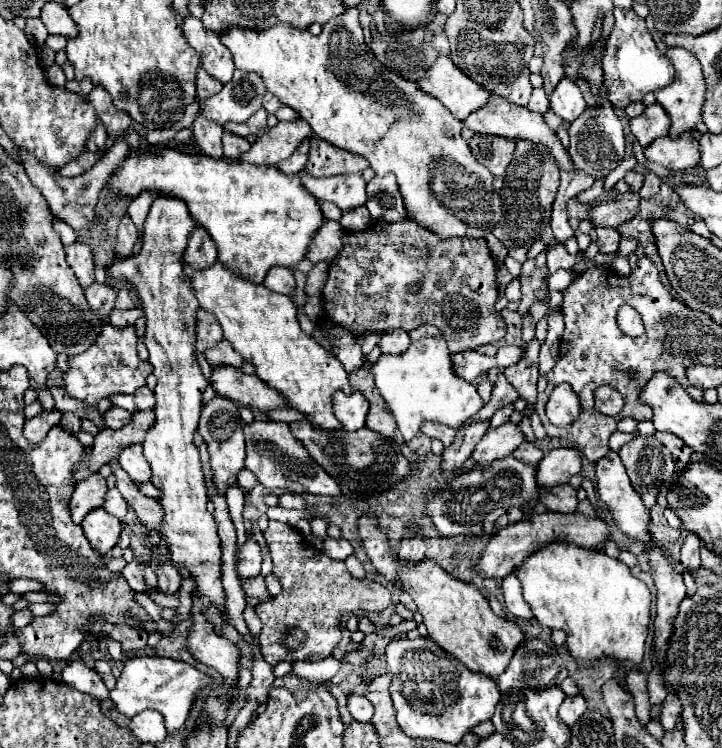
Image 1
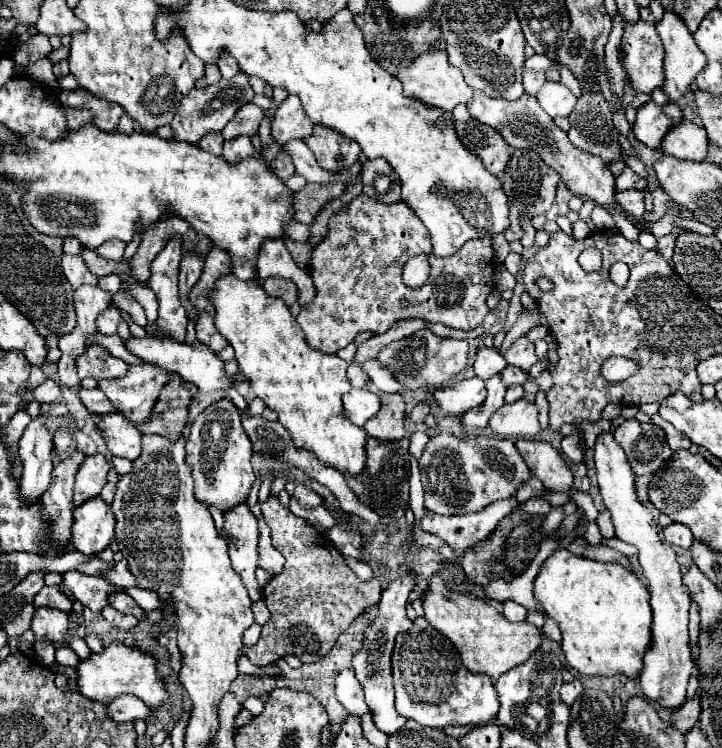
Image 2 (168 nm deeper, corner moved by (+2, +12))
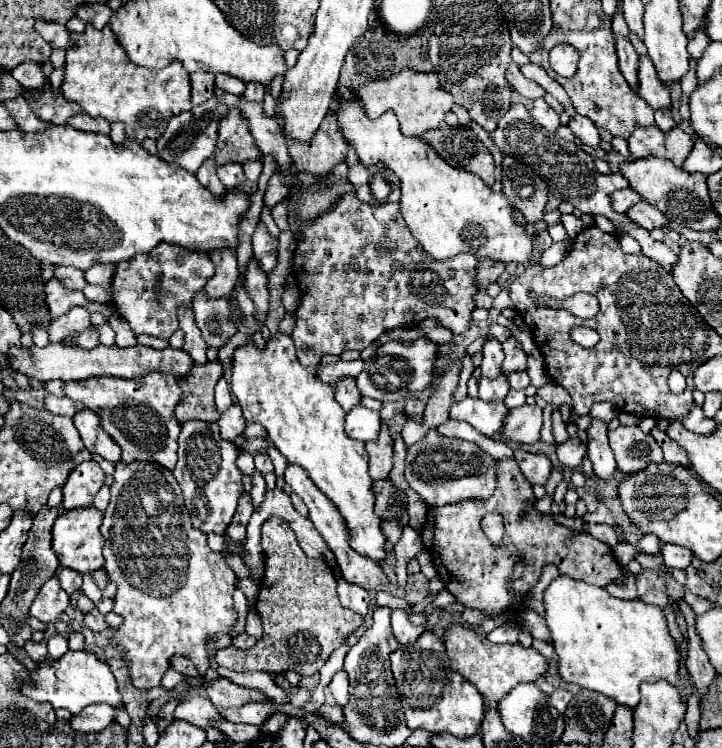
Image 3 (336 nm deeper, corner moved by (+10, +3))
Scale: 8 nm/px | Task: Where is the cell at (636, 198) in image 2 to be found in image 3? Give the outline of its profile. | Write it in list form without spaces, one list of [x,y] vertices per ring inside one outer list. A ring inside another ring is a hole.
[[[638,201],[636,205],[632,205],[626,213],[636,225],[644,227],[644,229],[654,229],[654,227],[666,227],[668,221],[662,213],[658,213],[658,209],[654,209],[650,203],[646,201]]]

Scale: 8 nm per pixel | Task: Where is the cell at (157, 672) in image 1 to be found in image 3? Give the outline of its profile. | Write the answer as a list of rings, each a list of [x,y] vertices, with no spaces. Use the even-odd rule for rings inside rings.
[[[68,651],[62,659],[50,661],[50,657],[38,667],[36,673],[30,673],[34,685],[22,685],[22,693],[34,701],[48,701],[54,709],[64,707],[72,715],[80,713],[90,703],[108,703],[122,705],[122,693],[118,691],[116,679],[106,661],[100,661],[94,653],[88,651]]]

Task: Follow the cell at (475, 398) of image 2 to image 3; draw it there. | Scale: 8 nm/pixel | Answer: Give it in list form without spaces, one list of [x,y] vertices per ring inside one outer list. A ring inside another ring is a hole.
[[[466,397],[464,401],[454,403],[450,410],[450,419],[466,421],[488,437],[502,429],[504,415],[504,403],[486,403],[480,397]]]

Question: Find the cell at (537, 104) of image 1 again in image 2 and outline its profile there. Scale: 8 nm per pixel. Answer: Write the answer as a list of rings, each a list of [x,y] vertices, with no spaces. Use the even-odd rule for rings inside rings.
[[[524,68],[522,76],[524,76],[524,90],[526,90],[526,94],[530,94],[530,96],[536,96],[536,92],[540,90],[540,86],[546,82],[544,72],[536,72],[536,70]]]

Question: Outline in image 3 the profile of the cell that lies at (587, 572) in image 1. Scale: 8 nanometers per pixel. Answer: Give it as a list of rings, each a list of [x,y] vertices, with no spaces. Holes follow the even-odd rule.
[[[558,575],[544,591],[544,619],[552,635],[554,651],[558,655],[558,675],[566,683],[580,685],[584,689],[598,691],[618,705],[626,705],[634,709],[640,699],[640,683],[654,683],[658,679],[666,679],[680,689],[682,699],[686,701],[692,693],[692,683],[682,685],[678,681],[678,651],[676,643],[668,633],[666,617],[658,605],[644,603],[642,599],[616,599],[606,589],[594,587],[586,581],[570,579],[566,575]]]

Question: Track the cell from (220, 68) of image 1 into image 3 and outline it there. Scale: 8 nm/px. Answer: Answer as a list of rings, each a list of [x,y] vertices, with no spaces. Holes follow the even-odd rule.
[[[224,73],[216,75],[216,87],[226,91],[226,93],[232,93],[232,95],[242,95],[244,93],[244,83],[240,79],[224,75]]]

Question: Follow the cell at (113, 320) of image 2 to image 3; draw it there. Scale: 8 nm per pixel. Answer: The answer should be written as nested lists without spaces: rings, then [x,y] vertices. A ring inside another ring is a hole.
[[[88,327],[88,329],[84,329],[82,333],[76,333],[74,335],[74,339],[76,339],[76,345],[80,345],[80,347],[84,347],[84,349],[94,349],[96,345],[98,345],[98,331],[94,329],[94,327]]]

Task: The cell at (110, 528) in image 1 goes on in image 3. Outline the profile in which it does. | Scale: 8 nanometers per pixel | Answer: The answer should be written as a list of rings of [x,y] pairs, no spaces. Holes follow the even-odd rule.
[[[94,507],[72,509],[72,511],[64,511],[62,515],[58,515],[52,527],[52,549],[56,551],[62,567],[70,567],[78,573],[96,571],[104,567],[104,557],[102,557],[104,539],[100,533],[100,525],[102,525],[102,513]]]

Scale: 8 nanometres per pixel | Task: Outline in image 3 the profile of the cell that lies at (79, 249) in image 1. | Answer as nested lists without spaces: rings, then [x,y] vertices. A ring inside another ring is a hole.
[[[50,279],[46,283],[46,303],[50,309],[50,317],[56,319],[60,315],[64,315],[70,307],[80,305],[88,311],[102,311],[102,305],[96,301],[88,301],[84,297],[82,291],[74,291],[74,289],[66,289],[58,279]]]

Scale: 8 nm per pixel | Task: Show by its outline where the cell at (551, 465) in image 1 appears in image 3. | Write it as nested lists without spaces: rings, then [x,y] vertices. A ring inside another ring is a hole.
[[[568,439],[566,443],[556,445],[558,461],[564,467],[570,467],[570,469],[576,469],[582,463],[584,453],[586,453],[586,447],[584,447],[584,443],[580,439]]]

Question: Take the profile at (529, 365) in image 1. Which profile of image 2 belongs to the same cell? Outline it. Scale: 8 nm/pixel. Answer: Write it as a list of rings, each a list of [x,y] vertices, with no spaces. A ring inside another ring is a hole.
[[[526,336],[518,338],[518,340],[506,350],[504,356],[506,356],[508,364],[518,366],[518,368],[522,368],[522,370],[526,370],[526,372],[538,362],[538,358],[536,358],[536,354],[534,354],[534,344],[532,344]]]

